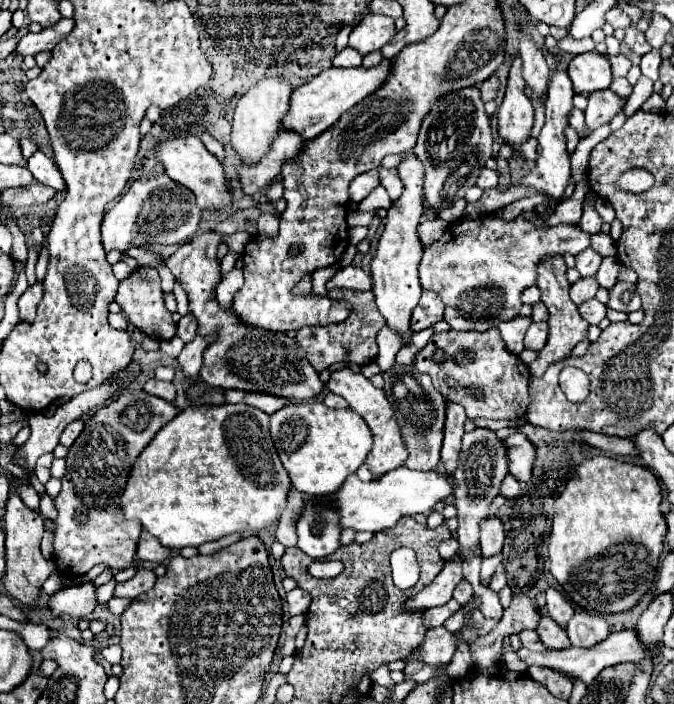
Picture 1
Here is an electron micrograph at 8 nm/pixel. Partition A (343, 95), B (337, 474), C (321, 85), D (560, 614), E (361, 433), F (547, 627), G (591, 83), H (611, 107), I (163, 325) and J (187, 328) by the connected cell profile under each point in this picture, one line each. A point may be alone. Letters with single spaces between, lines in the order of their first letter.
A C
B E
D
F
G
H
I
J

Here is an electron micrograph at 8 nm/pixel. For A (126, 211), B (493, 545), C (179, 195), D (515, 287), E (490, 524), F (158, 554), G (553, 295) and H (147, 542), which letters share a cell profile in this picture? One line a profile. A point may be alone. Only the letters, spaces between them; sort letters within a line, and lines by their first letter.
A C
B E
D
F H
G

